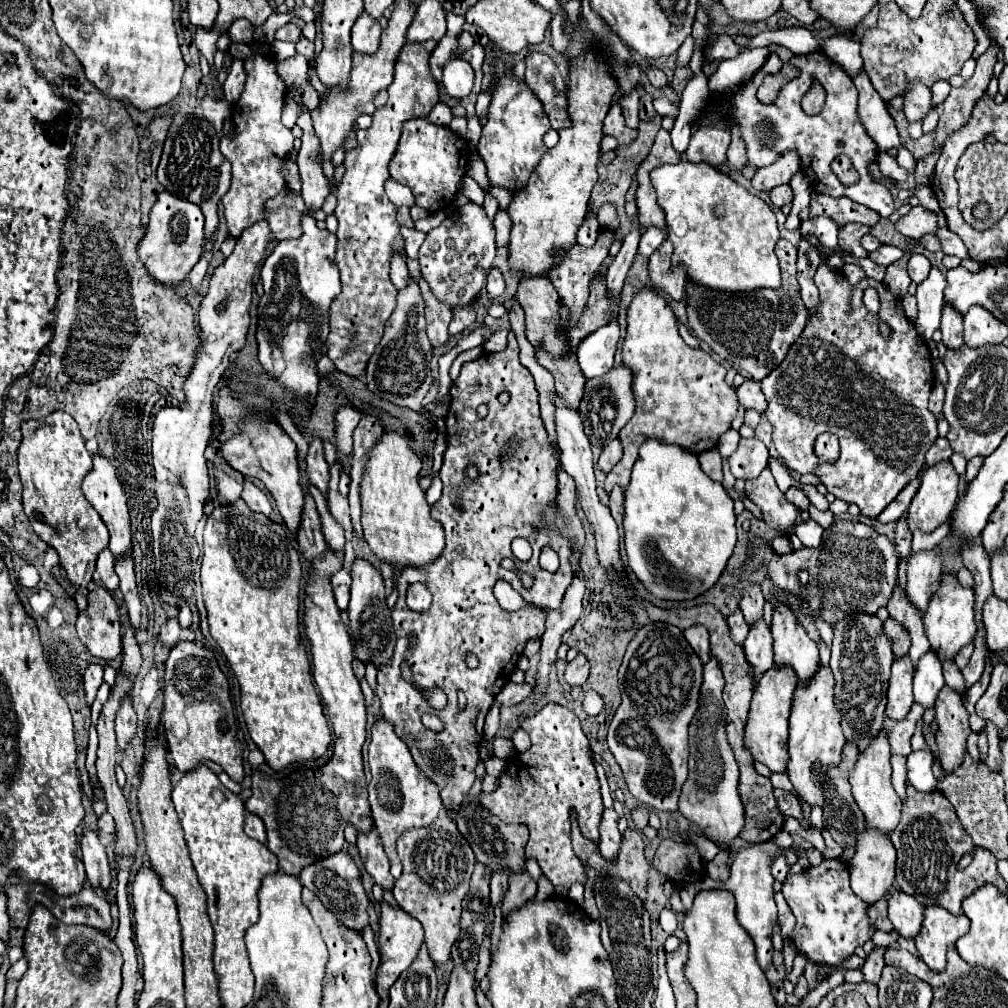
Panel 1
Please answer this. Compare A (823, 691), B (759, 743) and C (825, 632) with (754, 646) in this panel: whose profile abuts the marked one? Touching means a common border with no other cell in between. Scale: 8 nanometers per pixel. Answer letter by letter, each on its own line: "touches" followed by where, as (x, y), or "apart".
A: apart
B: touches (765, 671)
C: apart

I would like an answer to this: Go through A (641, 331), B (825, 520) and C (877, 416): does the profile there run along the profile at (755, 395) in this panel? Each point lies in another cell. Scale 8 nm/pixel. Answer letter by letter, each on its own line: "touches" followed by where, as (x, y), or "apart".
A: touches (736, 396)
B: apart
C: touches (764, 396)

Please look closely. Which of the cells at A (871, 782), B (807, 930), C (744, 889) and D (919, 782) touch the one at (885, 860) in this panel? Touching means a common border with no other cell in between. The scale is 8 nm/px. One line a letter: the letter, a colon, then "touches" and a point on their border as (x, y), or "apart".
A: touches (877, 830)
B: touches (852, 889)
C: apart
D: apart

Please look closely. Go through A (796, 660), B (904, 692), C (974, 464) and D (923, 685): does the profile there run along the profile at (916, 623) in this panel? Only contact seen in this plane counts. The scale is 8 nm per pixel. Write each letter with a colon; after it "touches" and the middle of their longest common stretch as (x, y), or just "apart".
A: apart
B: touches (911, 659)
C: apart
D: touches (922, 656)

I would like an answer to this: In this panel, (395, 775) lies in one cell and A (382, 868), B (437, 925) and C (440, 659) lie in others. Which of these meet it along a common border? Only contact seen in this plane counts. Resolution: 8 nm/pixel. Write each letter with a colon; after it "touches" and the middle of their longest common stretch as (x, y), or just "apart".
A: touches (384, 851)
B: touches (401, 835)
C: touches (413, 759)

